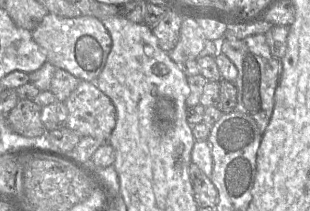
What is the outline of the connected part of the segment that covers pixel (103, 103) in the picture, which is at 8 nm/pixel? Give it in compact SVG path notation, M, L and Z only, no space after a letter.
M80 81L64 103L68 110L67 128L82 137L108 141L116 124L116 109L95 82Z

